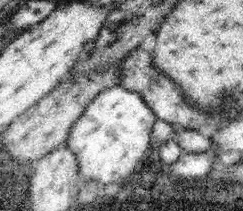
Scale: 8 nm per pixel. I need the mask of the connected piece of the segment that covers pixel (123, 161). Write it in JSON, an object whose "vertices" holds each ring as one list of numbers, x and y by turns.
{"vertices":[[120,86,106,88,86,105,84,113,70,129,63,144,74,153,83,183,96,182,100,188,118,183,137,171,150,141,150,130,157,117,136,92]]}

